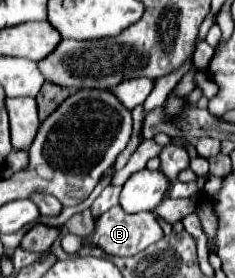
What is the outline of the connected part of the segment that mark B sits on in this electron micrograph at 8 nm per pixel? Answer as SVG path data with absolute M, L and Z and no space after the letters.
M116 205L110 211L106 211L104 215L100 215L100 219L96 221L96 231L91 235L80 238L76 235L67 234L63 237L61 245L68 254L75 254L83 245L89 245L91 247L102 247L108 255L124 257L124 255L136 255L138 251L144 251L146 247L160 241L162 237L164 237L164 231L158 225L158 219L156 219L156 215L152 211L126 213L120 205Z

